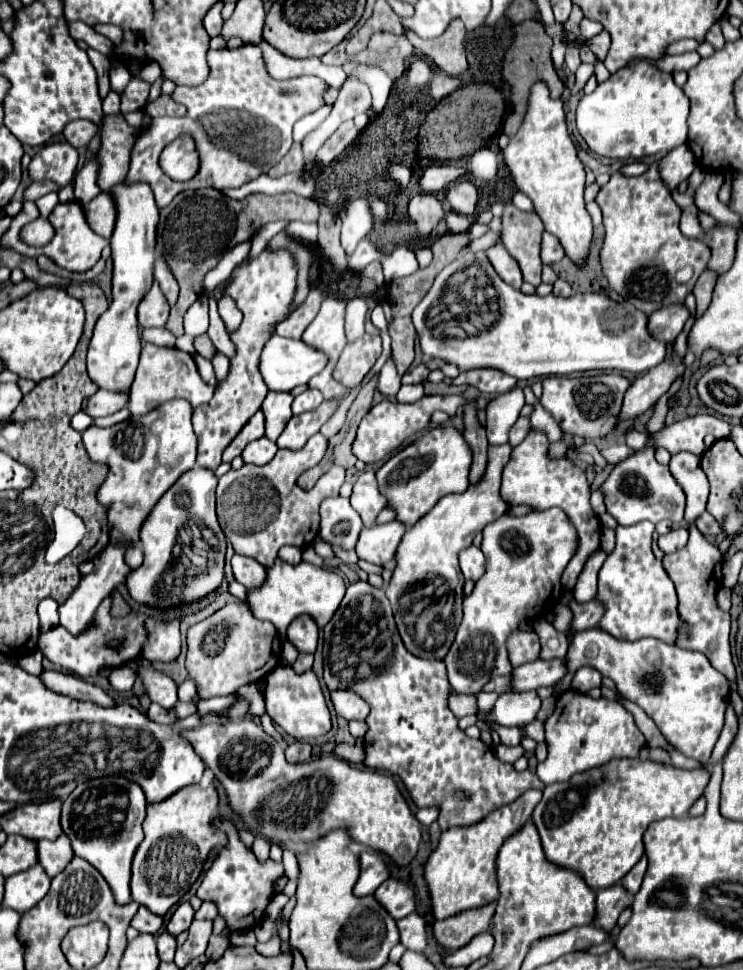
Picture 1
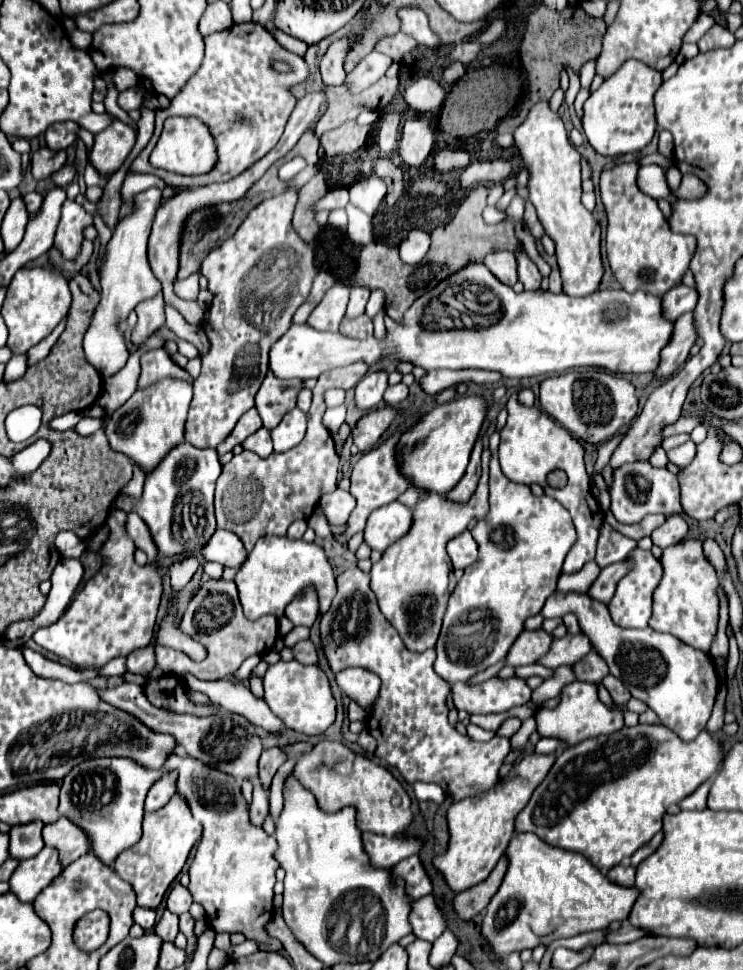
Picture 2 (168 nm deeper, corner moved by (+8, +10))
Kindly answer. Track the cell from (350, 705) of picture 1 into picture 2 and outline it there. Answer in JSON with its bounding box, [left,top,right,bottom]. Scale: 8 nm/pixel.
[337,668,381,710]

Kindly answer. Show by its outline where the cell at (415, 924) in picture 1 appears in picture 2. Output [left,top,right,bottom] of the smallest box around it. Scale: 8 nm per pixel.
[411,894,447,942]

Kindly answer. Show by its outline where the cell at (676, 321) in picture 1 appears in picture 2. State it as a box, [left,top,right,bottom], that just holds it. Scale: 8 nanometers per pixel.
[663,284,697,320]

